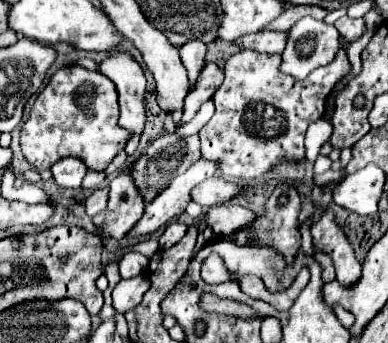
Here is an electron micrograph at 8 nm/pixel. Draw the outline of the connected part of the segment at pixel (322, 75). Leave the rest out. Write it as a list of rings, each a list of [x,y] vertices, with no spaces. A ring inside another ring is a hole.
[[[241,49],[225,63],[225,81],[221,83],[219,91],[213,95],[215,115],[211,121],[199,131],[201,137],[201,153],[205,159],[219,161],[219,169],[223,175],[241,179],[245,183],[253,183],[263,177],[267,167],[275,167],[283,159],[303,159],[305,157],[305,131],[309,123],[319,121],[327,111],[327,97],[333,91],[335,83],[351,71],[351,63],[345,49],[339,49],[335,61],[327,67],[315,69],[305,81],[297,81],[279,71],[281,55],[259,53],[251,49]],[[253,103],[271,103],[285,117],[285,129],[267,139],[253,139],[251,133],[243,125],[243,113]]]

